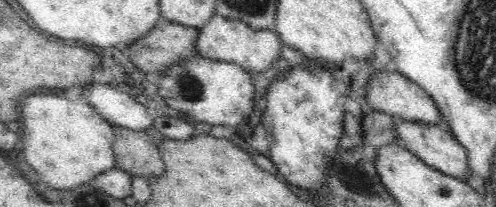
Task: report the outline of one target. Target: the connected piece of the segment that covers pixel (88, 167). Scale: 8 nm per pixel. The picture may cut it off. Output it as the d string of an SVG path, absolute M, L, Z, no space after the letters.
M39 91L24 99L20 112L23 131L19 135L18 149L51 189L73 191L91 182L96 175L116 167L113 125L95 113L83 99L72 101Z

